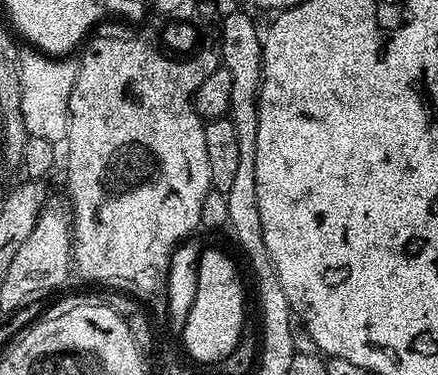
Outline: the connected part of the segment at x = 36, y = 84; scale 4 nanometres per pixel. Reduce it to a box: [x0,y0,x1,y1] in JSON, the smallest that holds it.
[20,50,76,142]

